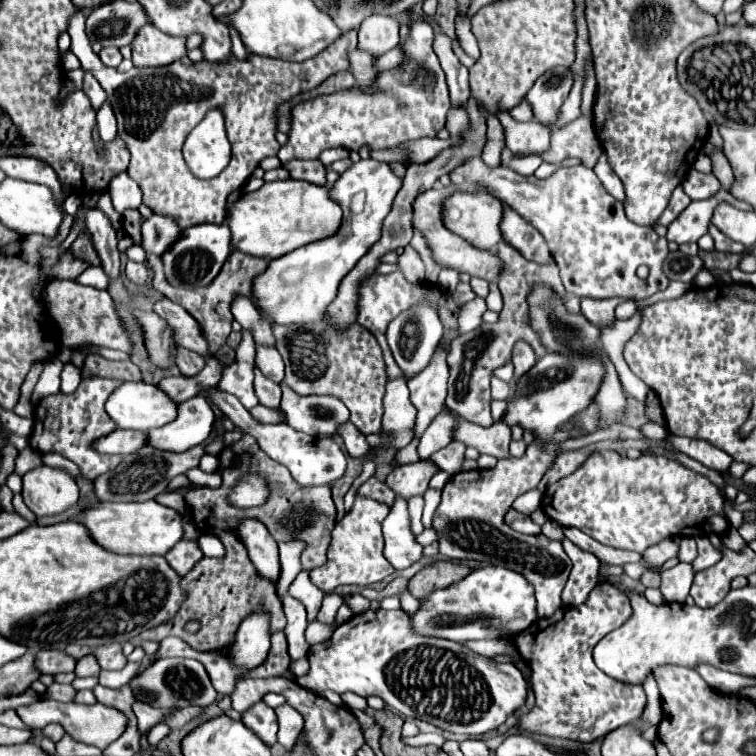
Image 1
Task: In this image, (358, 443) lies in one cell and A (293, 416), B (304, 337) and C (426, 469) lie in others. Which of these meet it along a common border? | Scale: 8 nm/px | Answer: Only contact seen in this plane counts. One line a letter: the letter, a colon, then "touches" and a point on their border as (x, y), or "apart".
A: touches (341, 427)
B: touches (357, 428)
C: apart

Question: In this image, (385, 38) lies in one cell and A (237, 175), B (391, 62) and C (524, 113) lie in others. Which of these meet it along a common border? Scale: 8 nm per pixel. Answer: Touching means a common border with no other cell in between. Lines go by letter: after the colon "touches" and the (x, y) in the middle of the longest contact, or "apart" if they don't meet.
A: touches (357, 37)
B: touches (389, 50)
C: apart

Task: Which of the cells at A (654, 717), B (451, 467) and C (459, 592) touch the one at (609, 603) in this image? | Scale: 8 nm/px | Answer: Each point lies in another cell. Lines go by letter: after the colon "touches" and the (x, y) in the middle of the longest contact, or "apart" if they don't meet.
A: touches (645, 704)
B: apart
C: touches (522, 629)

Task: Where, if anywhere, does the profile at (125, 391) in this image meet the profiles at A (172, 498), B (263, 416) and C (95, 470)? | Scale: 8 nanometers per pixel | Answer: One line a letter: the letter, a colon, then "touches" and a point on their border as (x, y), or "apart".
A: apart
B: apart
C: touches (105, 408)

